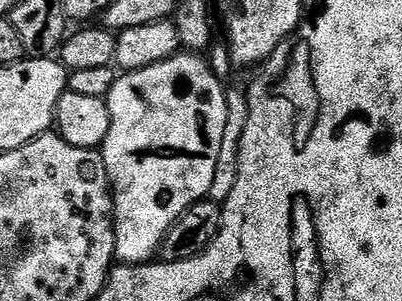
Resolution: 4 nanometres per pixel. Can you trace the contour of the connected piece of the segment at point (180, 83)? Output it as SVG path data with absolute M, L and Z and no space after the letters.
M178 51L174 57L151 63L149 67L122 72L111 87L107 100L111 111L111 131L107 131L107 139L99 152L105 161L109 188L113 191L113 230L117 248L115 257L118 262L127 265L144 265L160 250L161 240L165 238L165 232L171 227L171 223L175 223L175 219L179 219L179 215L183 215L187 207L191 207L196 201L204 201L208 198L211 183L215 183L215 167L219 167L219 151L223 151L223 131L227 131L229 110L227 89L223 81L216 77L215 71L204 56L193 51Z

